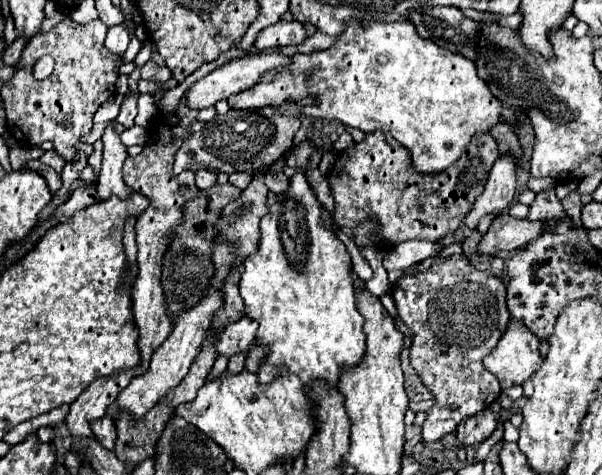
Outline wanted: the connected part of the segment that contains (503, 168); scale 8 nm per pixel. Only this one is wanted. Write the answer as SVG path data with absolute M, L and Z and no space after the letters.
M501 154L489 174L485 190L477 196L471 212L465 216L465 224L475 228L477 222L487 212L505 212L515 196L515 172L517 172L517 158L513 154Z

